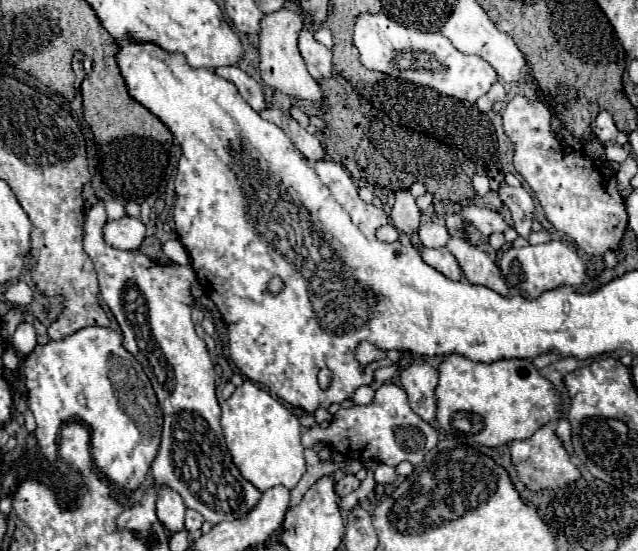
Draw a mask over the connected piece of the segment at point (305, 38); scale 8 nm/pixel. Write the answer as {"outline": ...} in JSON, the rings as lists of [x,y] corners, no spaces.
{"outline":[[[303,28],[299,34],[299,50],[301,50],[301,56],[307,64],[309,74],[315,80],[331,78],[331,74],[333,74],[333,66],[331,66],[333,52],[327,46],[323,46],[321,42],[317,42],[313,32],[307,28]]]}

